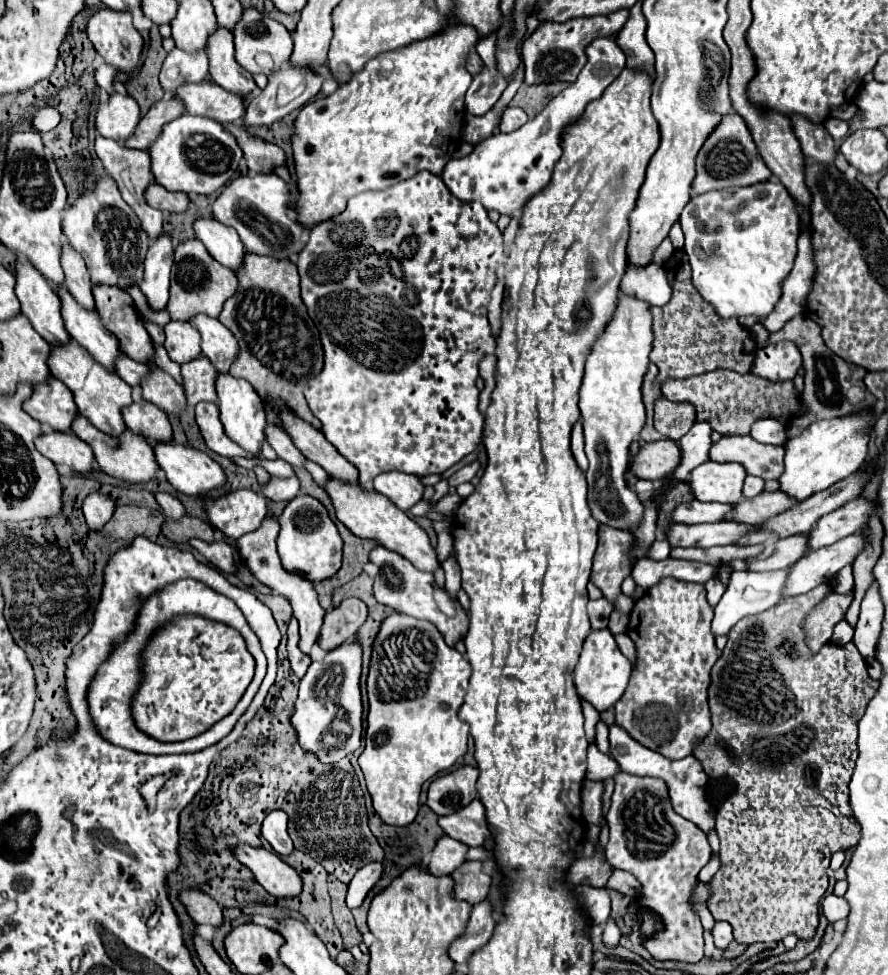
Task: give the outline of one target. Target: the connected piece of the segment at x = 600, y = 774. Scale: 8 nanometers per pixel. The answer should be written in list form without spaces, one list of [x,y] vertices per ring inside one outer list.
[[[589,745],[589,767],[587,767],[587,779],[609,779],[613,777],[619,767],[617,767],[617,761],[611,757],[611,755],[605,755],[601,753],[595,745]]]

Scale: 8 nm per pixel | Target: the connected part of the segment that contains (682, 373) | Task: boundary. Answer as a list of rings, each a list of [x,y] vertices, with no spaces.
[[[683,249],[671,255],[665,271],[673,271],[669,275],[673,297],[667,305],[649,309],[653,315],[653,335],[655,335],[649,359],[659,367],[659,375],[655,379],[657,387],[661,387],[667,379],[687,379],[715,369],[749,373],[757,345],[749,339],[749,331],[745,331],[733,319],[729,321],[719,319],[713,307],[697,293],[697,289],[691,283],[691,267]]]

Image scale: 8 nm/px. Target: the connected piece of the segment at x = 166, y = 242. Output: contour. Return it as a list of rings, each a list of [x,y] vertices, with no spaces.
[[[161,233],[157,241],[151,241],[145,257],[145,277],[139,283],[139,289],[147,297],[153,309],[165,309],[169,299],[169,275],[173,265],[175,243],[169,233]]]

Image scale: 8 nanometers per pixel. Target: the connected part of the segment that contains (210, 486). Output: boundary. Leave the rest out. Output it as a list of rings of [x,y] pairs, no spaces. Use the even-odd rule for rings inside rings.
[[[159,443],[153,449],[169,483],[183,495],[207,497],[227,481],[221,465],[193,447]]]

